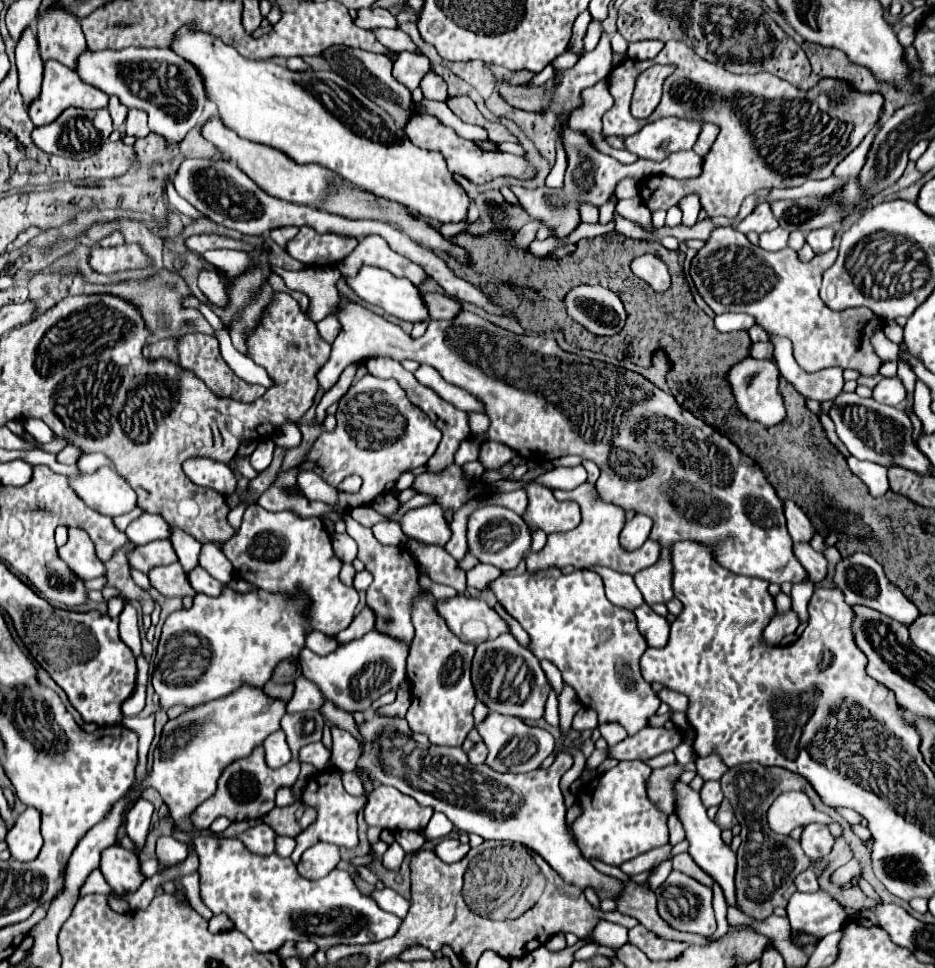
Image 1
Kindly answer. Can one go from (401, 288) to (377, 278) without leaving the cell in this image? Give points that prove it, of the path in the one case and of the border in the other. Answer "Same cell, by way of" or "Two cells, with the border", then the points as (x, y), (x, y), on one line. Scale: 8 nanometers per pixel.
Same cell, by way of (388, 288)

